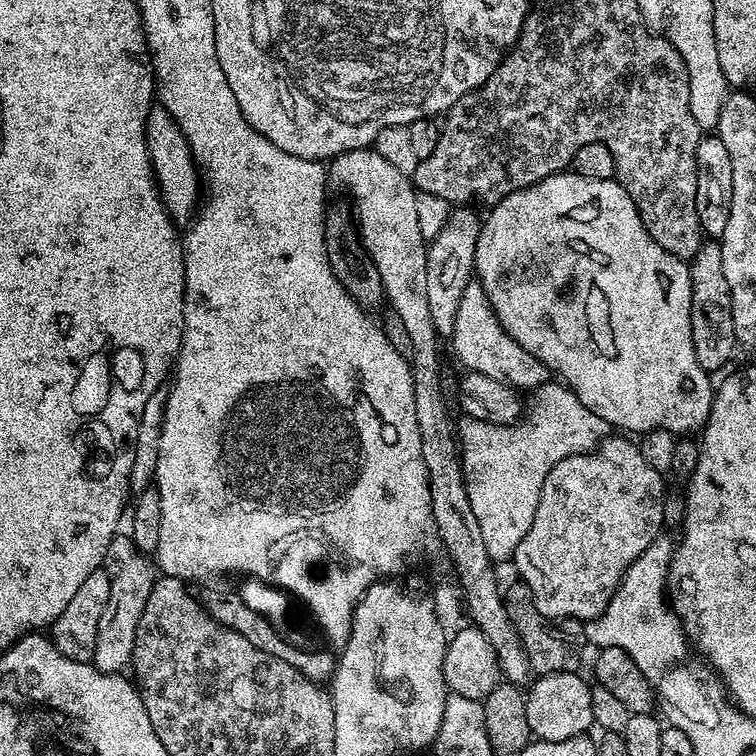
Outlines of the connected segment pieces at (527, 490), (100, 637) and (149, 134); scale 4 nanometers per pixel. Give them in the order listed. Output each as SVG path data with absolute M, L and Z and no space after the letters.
M468 424L458 440L462 451L465 490L481 527L486 550L498 562L513 555L526 530L534 522L534 510L546 474L568 456L586 450L588 438L524 438L524 430L509 430L507 424Z
M127 547L120 552L120 565L110 582L110 602L106 602L106 610L102 610L102 618L98 622L96 648L92 652L91 663L101 672L119 673L129 667L134 638L138 634L138 622L142 618L142 610L146 610L146 598L150 598L154 583L153 565L149 557L138 554L135 547Z
M155 105L148 112L146 138L158 194L175 221L181 222L180 220L184 219L187 221L193 215L191 212L196 204L200 178L192 152L181 134L180 127L163 105Z

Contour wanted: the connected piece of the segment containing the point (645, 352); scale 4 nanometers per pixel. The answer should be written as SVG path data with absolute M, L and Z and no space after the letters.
M571 170L557 172L555 176L547 176L544 180L539 180L537 184L531 184L528 188L523 188L517 192L511 192L506 198L502 198L497 204L491 205L489 216L483 217L480 225L480 233L478 234L478 242L476 243L476 263L474 265L475 279L482 286L482 290L486 294L486 298L490 302L490 306L494 310L494 314L498 318L498 322L502 326L502 330L506 334L510 334L510 338L514 338L514 342L518 342L518 346L522 346L522 350L526 350L530 354L534 354L534 358L538 358L548 368L549 373L556 372L561 381L568 385L568 389L576 395L578 402L582 402L582 406L586 406L586 410L590 410L598 418L602 418L613 429L627 430L632 434L643 434L661 428L673 434L692 434L692 431L703 429L704 423L708 421L708 415L712 409L712 398L714 395L714 384L711 384L709 373L702 370L702 366L698 366L698 358L694 354L694 342L692 341L692 274L689 265L683 260L679 260L674 254L670 254L666 250L662 250L662 246L658 246L658 242L654 242L654 238L650 238L650 234L646 230L646 226L642 226L642 218L638 214L638 210L634 206L634 202L630 198L630 194L626 194L626 190L620 184L619 180L613 178L611 180L591 180L590 178L582 178Z

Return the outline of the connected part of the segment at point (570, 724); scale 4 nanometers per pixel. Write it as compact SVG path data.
M555 672L531 681L532 689L527 689L524 701L526 722L530 722L530 730L536 740L562 742L566 738L583 736L593 727L593 685L587 684L582 677L580 672Z

